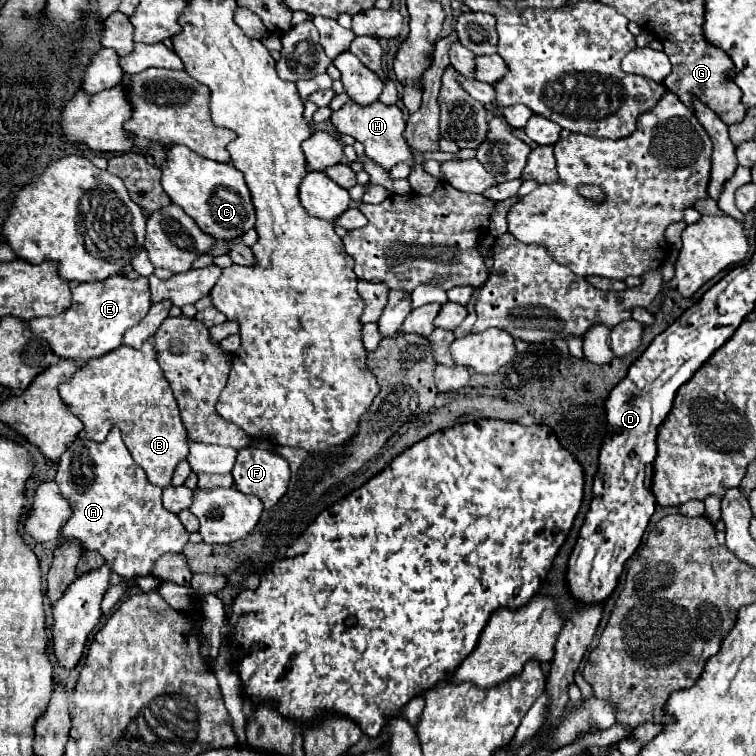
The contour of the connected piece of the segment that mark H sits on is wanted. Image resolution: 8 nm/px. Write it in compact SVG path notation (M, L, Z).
M374 102L370 106L358 106L358 104L346 104L340 110L332 112L332 124L338 132L352 136L354 140L364 144L364 152L368 158L372 158L376 164L380 164L384 170L390 170L398 162L406 162L412 158L412 150L404 138L406 120L398 106L386 106L382 102Z

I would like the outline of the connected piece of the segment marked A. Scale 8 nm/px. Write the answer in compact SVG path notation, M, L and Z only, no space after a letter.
M112 428L104 442L90 442L84 434L78 434L78 438L60 456L54 480L60 486L60 492L64 492L64 496L68 496L72 504L72 516L62 528L62 538L78 538L84 550L100 552L112 566L112 570L124 580L130 580L136 574L150 574L154 562L162 554L182 552L188 544L190 532L184 528L176 514L168 512L162 506L162 488L148 482L144 470L132 460L118 428Z

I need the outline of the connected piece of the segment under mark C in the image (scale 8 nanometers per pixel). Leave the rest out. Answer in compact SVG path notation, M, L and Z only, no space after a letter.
M172 144L164 148L164 152L166 160L160 166L162 188L170 200L200 226L200 230L208 232L216 240L230 240L254 228L254 206L242 172L228 162L212 162L180 144Z

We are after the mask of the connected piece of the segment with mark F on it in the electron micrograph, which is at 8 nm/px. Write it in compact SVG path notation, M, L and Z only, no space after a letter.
M244 448L236 456L232 476L242 494L258 496L264 510L270 510L288 490L290 466L284 458L268 450Z

